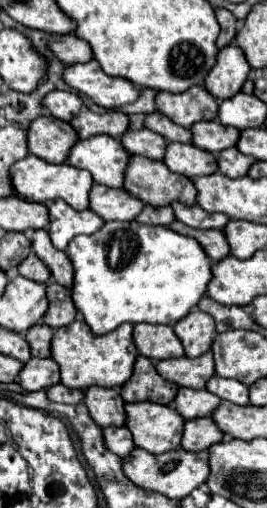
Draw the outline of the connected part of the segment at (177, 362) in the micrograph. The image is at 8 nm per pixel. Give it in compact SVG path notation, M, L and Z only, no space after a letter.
M205 352L197 358L171 358L171 360L159 360L157 372L165 378L175 382L177 386L187 388L205 388L205 382L215 374L215 360L213 352Z

